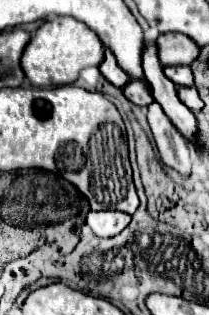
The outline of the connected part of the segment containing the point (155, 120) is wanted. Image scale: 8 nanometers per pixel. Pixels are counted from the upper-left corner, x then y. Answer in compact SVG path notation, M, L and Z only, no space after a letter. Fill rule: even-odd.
M151 103L147 107L147 119L151 131L155 135L155 143L161 155L161 161L167 167L177 169L181 175L191 173L191 159L189 159L189 141L177 131L177 127L169 121L165 111L159 103Z

